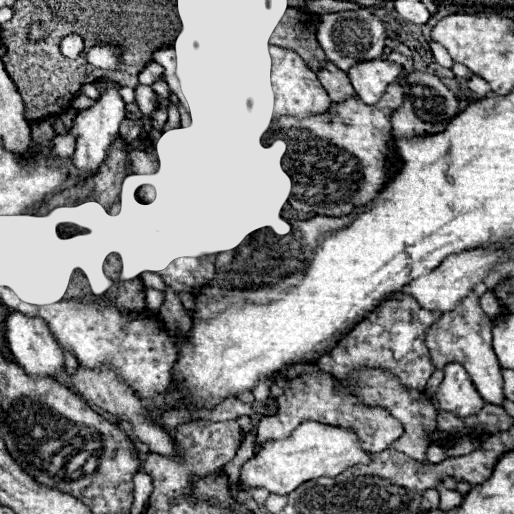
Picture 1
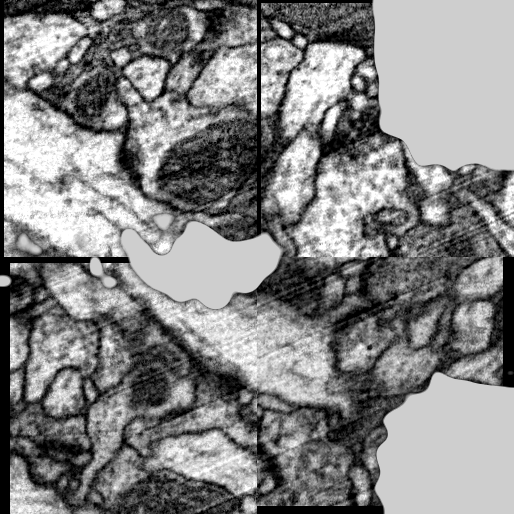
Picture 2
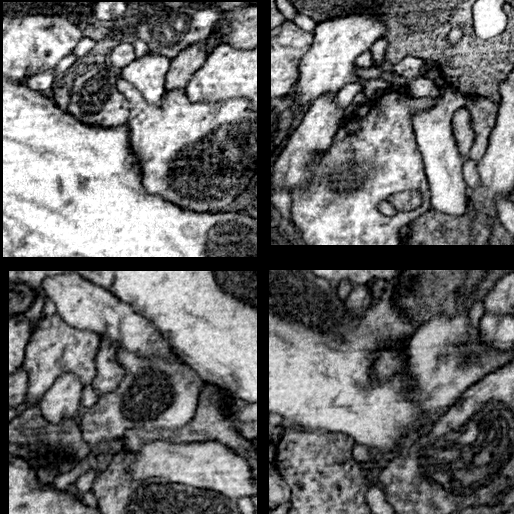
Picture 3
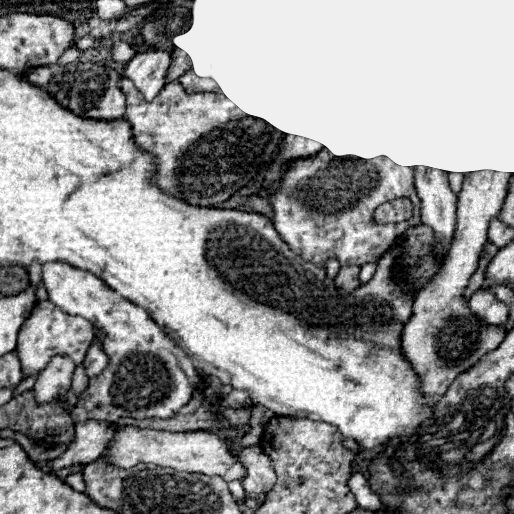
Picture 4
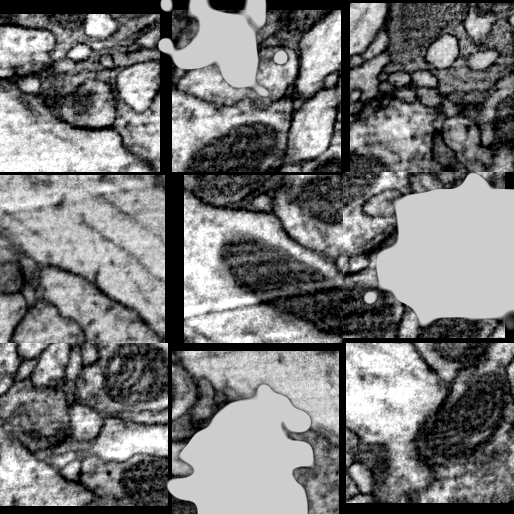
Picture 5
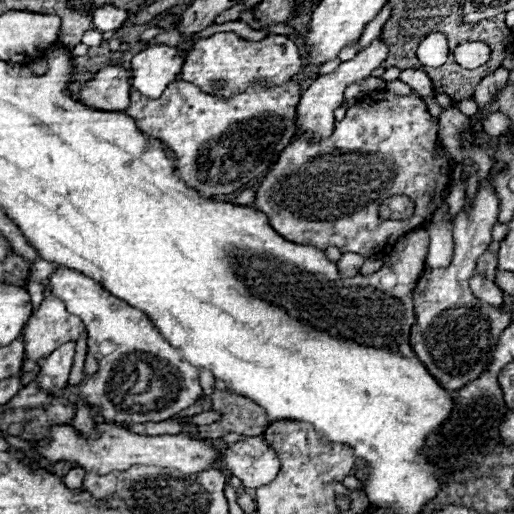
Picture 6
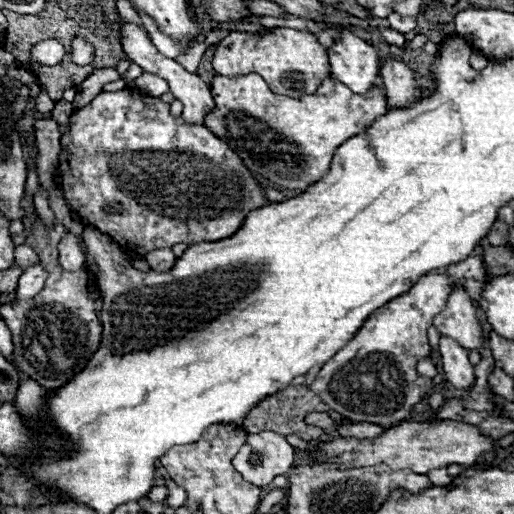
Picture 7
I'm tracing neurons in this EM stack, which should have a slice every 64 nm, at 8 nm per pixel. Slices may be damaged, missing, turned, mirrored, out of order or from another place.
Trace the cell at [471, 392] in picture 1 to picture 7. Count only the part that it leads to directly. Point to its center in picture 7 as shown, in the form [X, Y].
[455, 362]

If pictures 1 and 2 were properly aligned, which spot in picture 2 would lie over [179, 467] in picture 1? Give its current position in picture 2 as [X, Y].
[323, 458]

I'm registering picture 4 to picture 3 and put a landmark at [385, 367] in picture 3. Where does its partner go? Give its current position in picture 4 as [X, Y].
[373, 355]

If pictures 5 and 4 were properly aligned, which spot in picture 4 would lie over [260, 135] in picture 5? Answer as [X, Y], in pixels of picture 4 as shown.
[262, 126]

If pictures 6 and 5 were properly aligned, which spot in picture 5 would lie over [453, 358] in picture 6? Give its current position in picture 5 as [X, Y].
[456, 347]

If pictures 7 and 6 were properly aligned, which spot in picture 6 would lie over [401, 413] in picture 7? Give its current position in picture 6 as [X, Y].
[112, 413]

